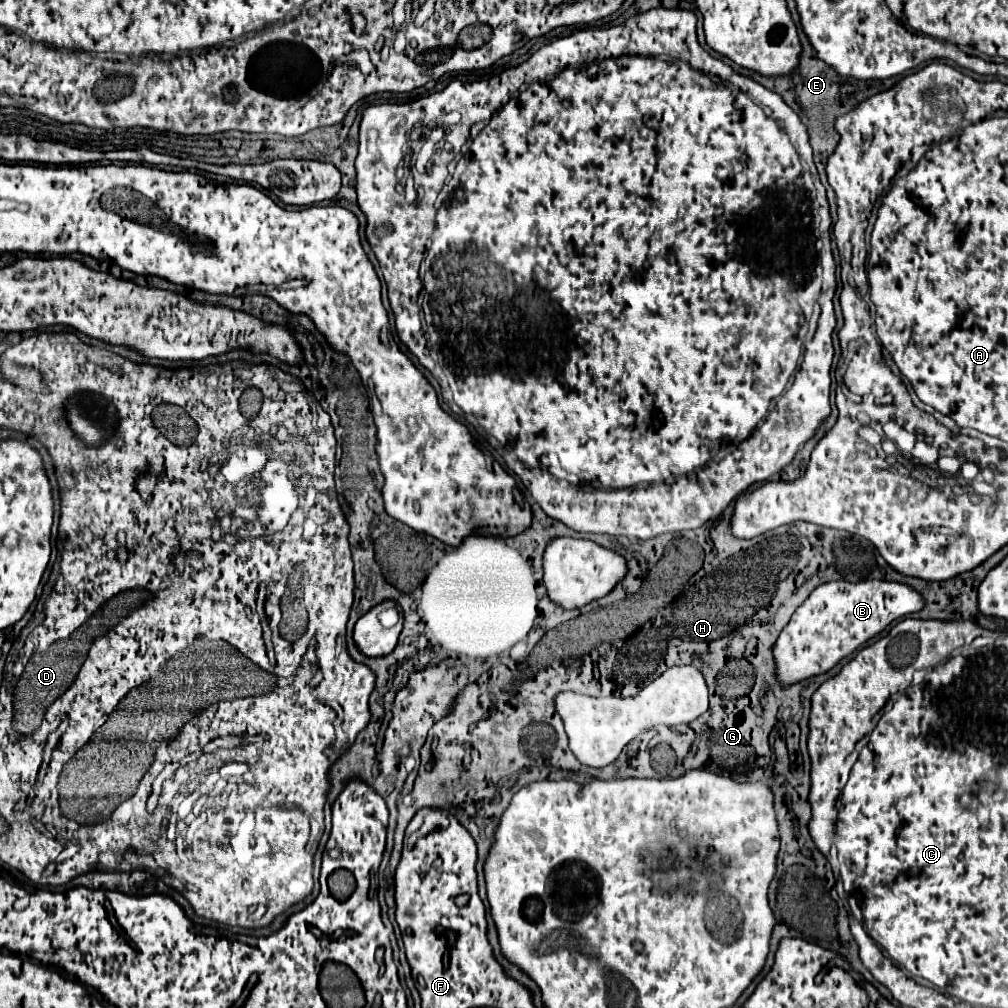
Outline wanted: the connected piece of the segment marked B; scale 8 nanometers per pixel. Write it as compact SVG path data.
M830 581L812 591L812 595L794 611L792 619L780 633L780 637L774 643L774 677L780 687L790 687L794 683L800 683L804 679L828 673L832 667L838 665L840 659L854 653L860 645L864 645L868 639L884 631L886 625L890 625L894 619L900 619L904 615L916 613L922 609L924 601L922 597L908 585L892 583L892 581L860 581L860 583L848 583L848 581Z

